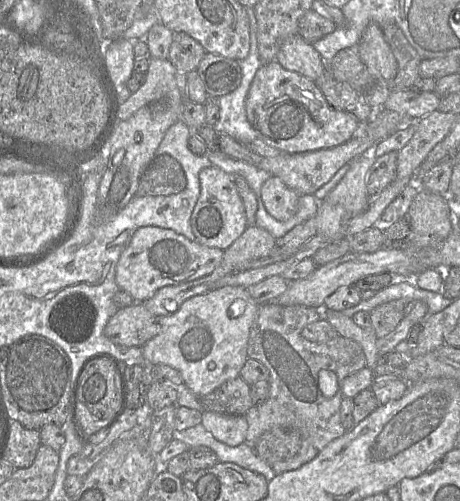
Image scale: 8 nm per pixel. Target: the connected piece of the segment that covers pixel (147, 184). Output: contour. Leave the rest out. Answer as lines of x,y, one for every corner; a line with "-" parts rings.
168,154
155,156
139,179
137,196
179,194
187,186
179,162

